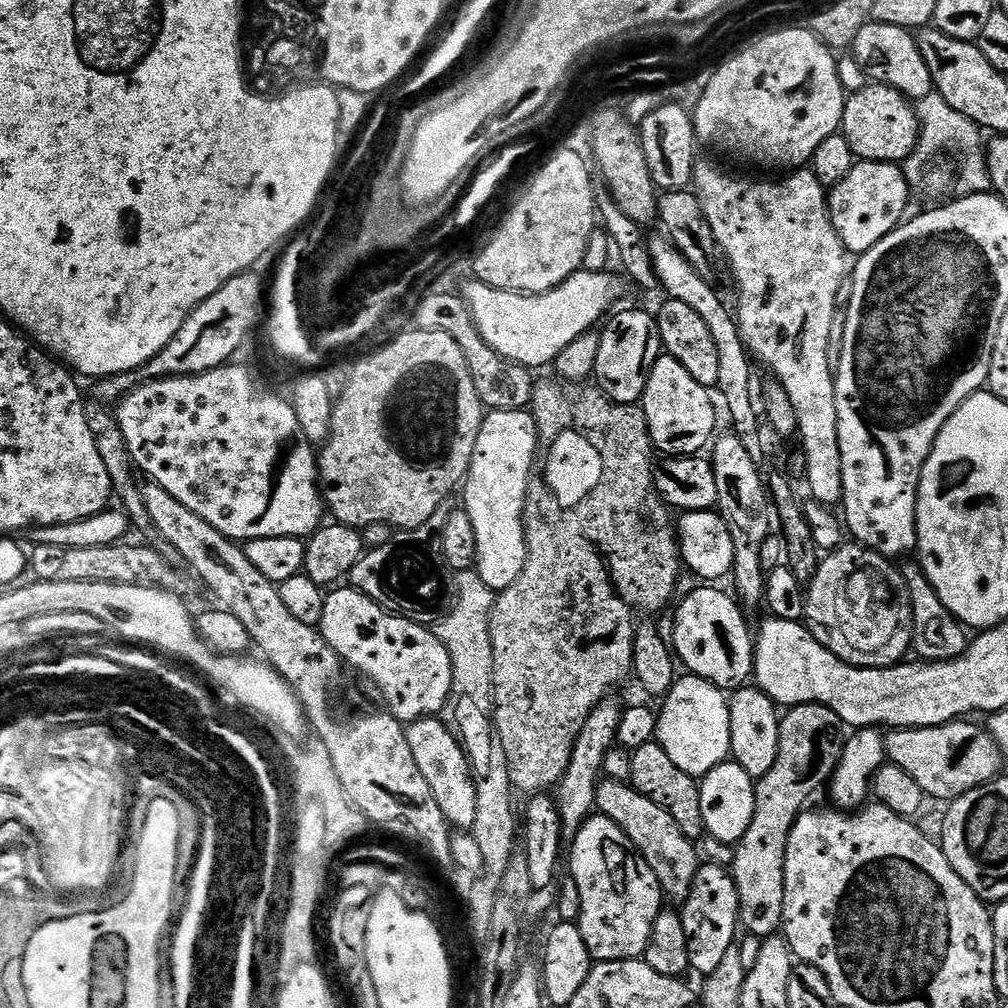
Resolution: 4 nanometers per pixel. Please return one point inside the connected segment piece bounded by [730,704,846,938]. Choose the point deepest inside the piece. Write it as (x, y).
(811, 740)

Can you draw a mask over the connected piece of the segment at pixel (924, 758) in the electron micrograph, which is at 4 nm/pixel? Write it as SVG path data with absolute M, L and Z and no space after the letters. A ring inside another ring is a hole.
M967 719L951 720L933 728L897 728L884 738L887 763L898 766L922 786L925 797L951 802L1001 775L1002 757L998 746L980 725Z

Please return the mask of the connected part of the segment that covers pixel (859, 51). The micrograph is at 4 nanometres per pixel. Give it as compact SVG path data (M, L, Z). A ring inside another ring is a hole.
M870 22L858 30L858 38L854 38L850 54L858 66L862 66L871 83L884 84L887 88L898 90L909 101L921 100L934 91L930 70L922 59L922 53L918 51L915 35L909 29Z

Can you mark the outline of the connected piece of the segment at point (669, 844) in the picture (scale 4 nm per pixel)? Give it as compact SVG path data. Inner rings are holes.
M605 779L596 789L595 811L601 816L610 818L610 822L618 825L636 847L636 853L654 870L654 878L658 878L660 891L676 902L683 902L690 894L696 872L700 869L702 857L696 853L697 845L690 837L682 834L682 830L666 810L662 810L656 802L642 795L631 783L622 780Z

